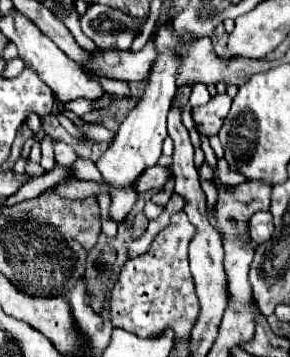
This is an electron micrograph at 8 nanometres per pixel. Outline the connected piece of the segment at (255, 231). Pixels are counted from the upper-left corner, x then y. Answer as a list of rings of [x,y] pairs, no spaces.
[[[256,212],[252,218],[250,218],[250,234],[252,234],[252,240],[256,244],[264,244],[272,238],[272,232],[274,232],[274,224],[272,224],[272,214],[270,212]]]

